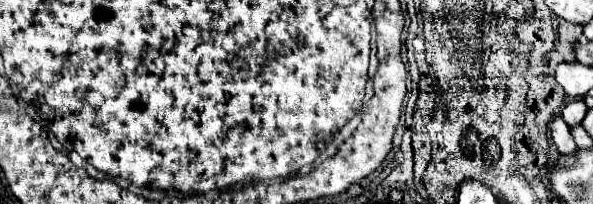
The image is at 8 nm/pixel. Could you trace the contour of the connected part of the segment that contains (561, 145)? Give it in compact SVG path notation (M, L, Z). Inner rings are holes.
M561 115L553 117L553 121L549 123L549 129L551 129L551 137L553 137L553 141L555 141L561 155L569 157L569 155L577 153L577 145L575 145L575 141L571 137L571 131L569 131L567 123L561 119Z

